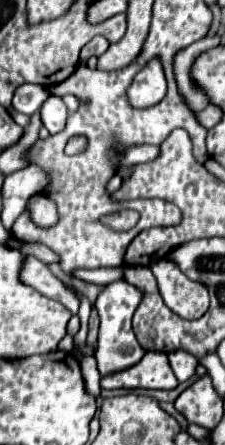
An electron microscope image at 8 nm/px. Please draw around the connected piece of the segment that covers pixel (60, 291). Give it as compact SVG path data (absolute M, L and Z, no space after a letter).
M25 256L21 272L19 272L19 280L25 286L31 286L33 290L37 290L39 294L61 302L67 310L71 310L71 314L77 314L79 298L71 290L67 290L59 278L51 274L47 264L37 260L35 256Z

